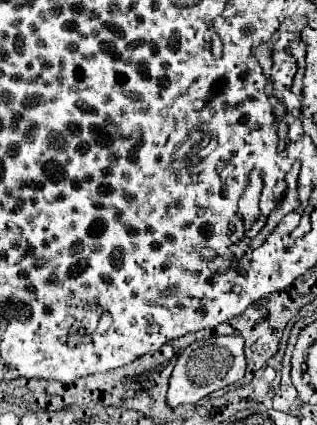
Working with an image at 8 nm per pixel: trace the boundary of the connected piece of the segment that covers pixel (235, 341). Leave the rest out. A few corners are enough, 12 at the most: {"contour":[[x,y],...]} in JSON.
{"contour":[[241,335],[211,337],[177,357],[167,405],[197,403],[241,381]]}

